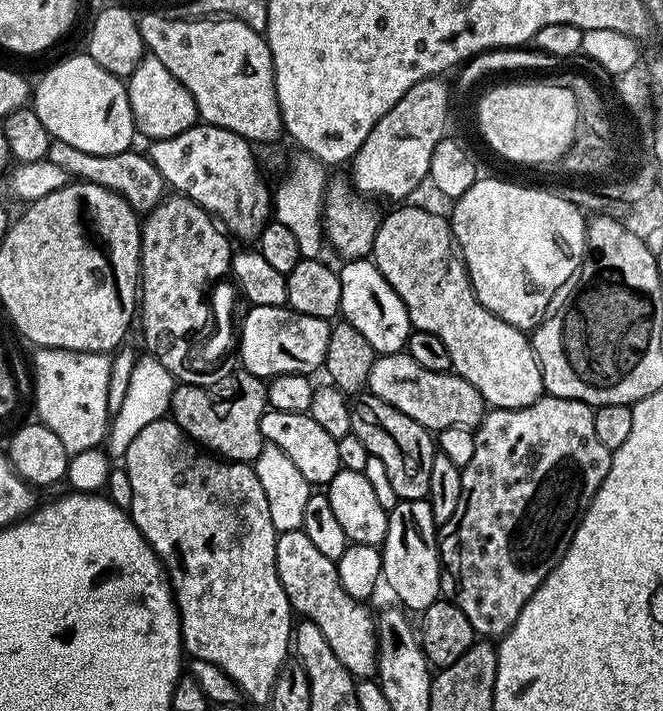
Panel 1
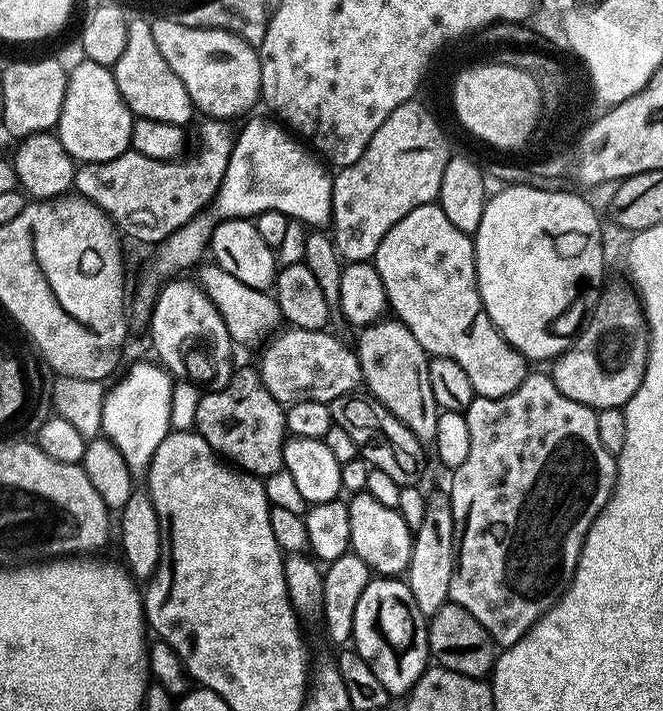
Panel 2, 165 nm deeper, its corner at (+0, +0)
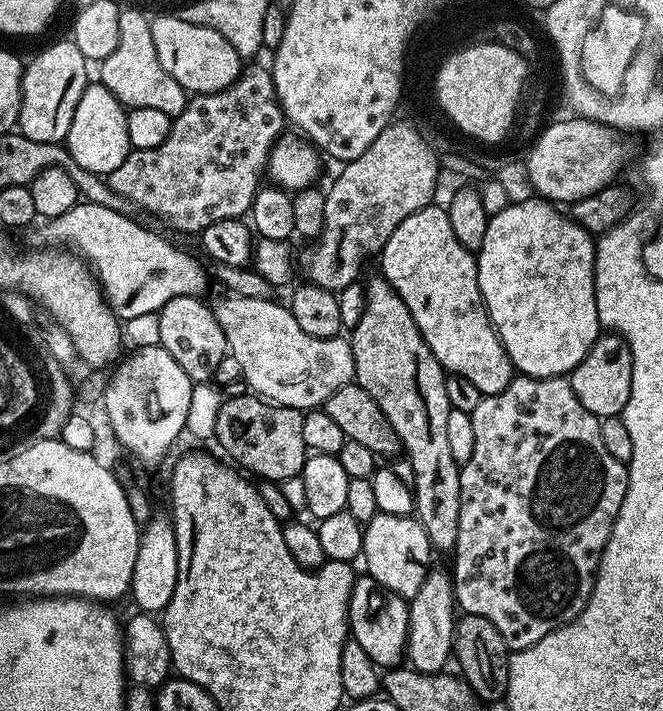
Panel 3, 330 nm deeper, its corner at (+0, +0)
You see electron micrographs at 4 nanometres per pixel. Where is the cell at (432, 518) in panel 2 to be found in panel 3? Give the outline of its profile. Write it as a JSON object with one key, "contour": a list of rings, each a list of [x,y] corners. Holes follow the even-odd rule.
{"contour":[[[429,571],[428,577],[424,579],[422,586],[418,590],[418,594],[411,596],[408,604],[408,635],[404,646],[404,655],[413,672],[440,674],[447,669],[444,667],[447,666],[448,660],[450,664],[450,657],[454,652],[454,633],[457,621],[457,617],[452,616],[452,608],[454,612],[454,593],[449,573],[447,571]]]}

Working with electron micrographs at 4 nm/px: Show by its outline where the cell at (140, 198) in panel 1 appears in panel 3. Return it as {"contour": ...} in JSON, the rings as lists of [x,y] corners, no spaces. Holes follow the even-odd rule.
{"contour":[[[252,62],[252,64],[243,69],[239,77],[228,88],[221,89],[220,92],[202,92],[193,95],[188,101],[188,105],[183,108],[172,121],[172,132],[166,138],[166,142],[162,142],[153,148],[137,148],[129,151],[128,157],[122,162],[122,166],[118,166],[118,170],[107,173],[106,182],[110,186],[110,190],[114,190],[116,194],[126,198],[135,204],[137,209],[150,212],[157,216],[160,220],[165,220],[168,224],[173,224],[180,232],[196,232],[203,233],[214,222],[222,222],[223,220],[234,220],[243,217],[245,213],[251,209],[252,199],[256,197],[258,189],[261,187],[260,172],[265,171],[268,163],[268,154],[272,150],[274,141],[285,131],[286,117],[282,109],[280,109],[280,99],[276,97],[276,87],[272,81],[272,73],[267,67],[264,68],[260,62]]]}

